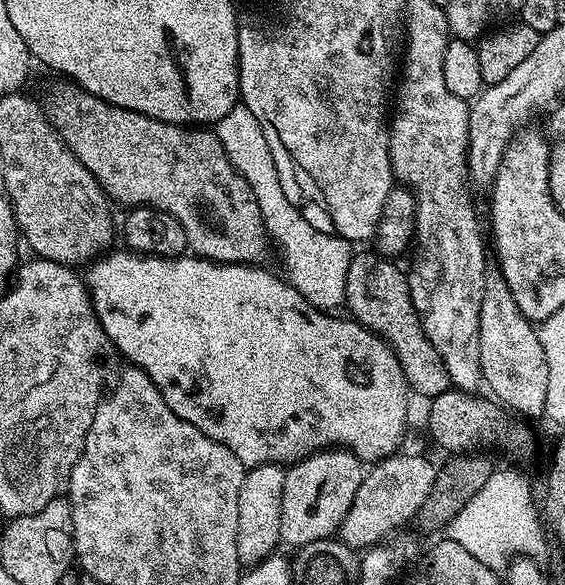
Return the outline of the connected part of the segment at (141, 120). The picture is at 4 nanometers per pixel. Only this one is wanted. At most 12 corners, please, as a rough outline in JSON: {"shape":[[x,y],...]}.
{"shape":[[69,80],[44,109],[107,198],[160,208],[219,264],[268,250],[213,129]]}

